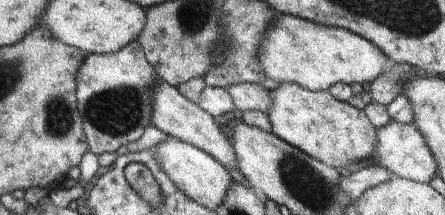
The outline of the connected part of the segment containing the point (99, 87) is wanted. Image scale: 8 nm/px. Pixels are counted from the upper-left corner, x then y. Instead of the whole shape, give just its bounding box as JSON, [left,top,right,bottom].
[76,41,162,156]

